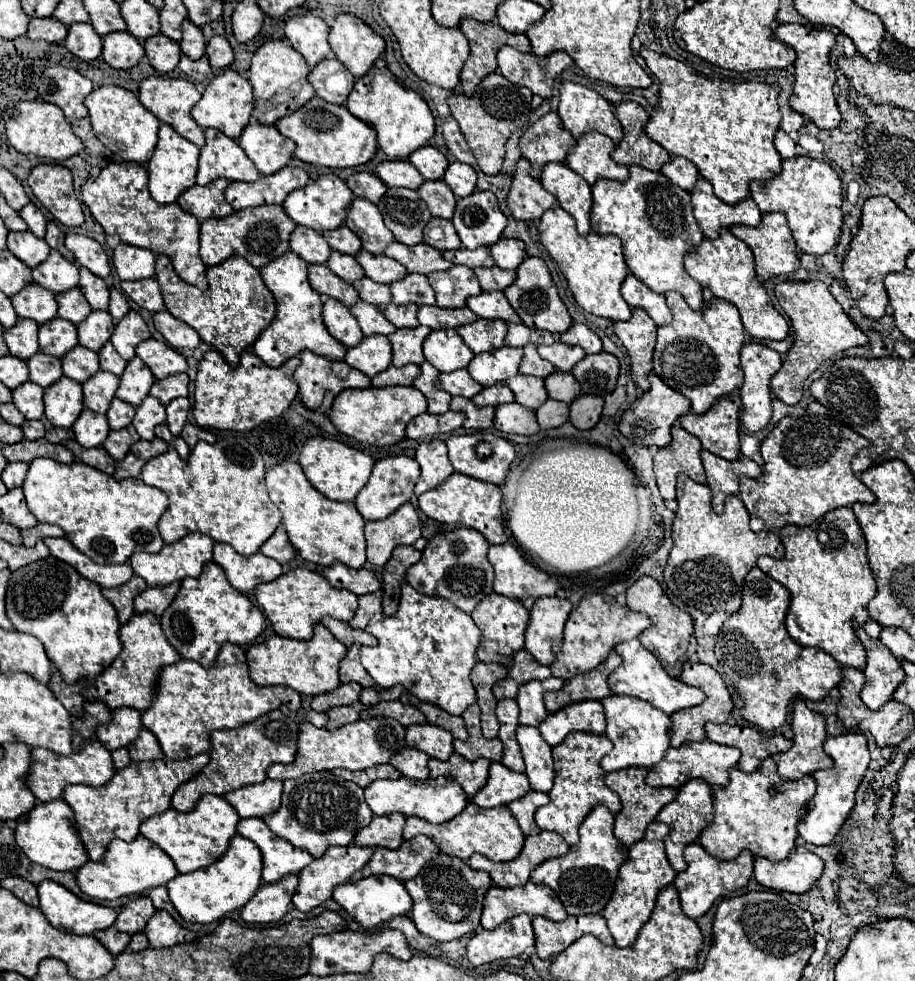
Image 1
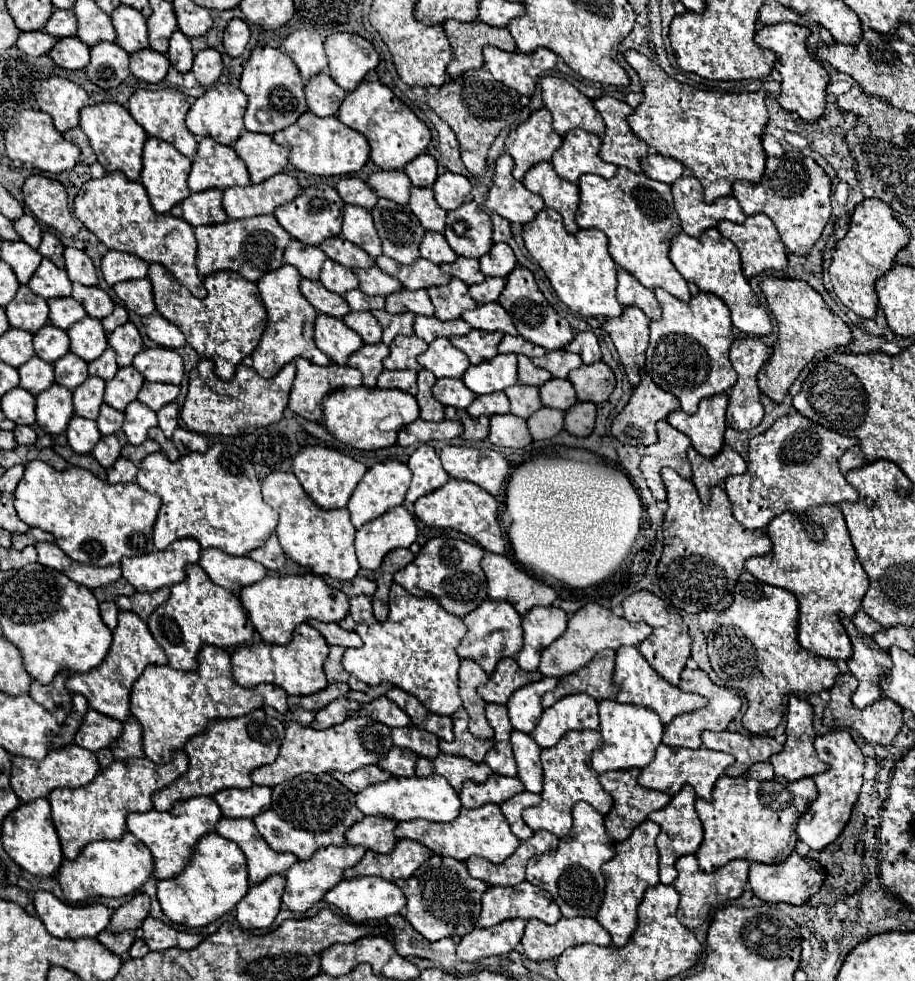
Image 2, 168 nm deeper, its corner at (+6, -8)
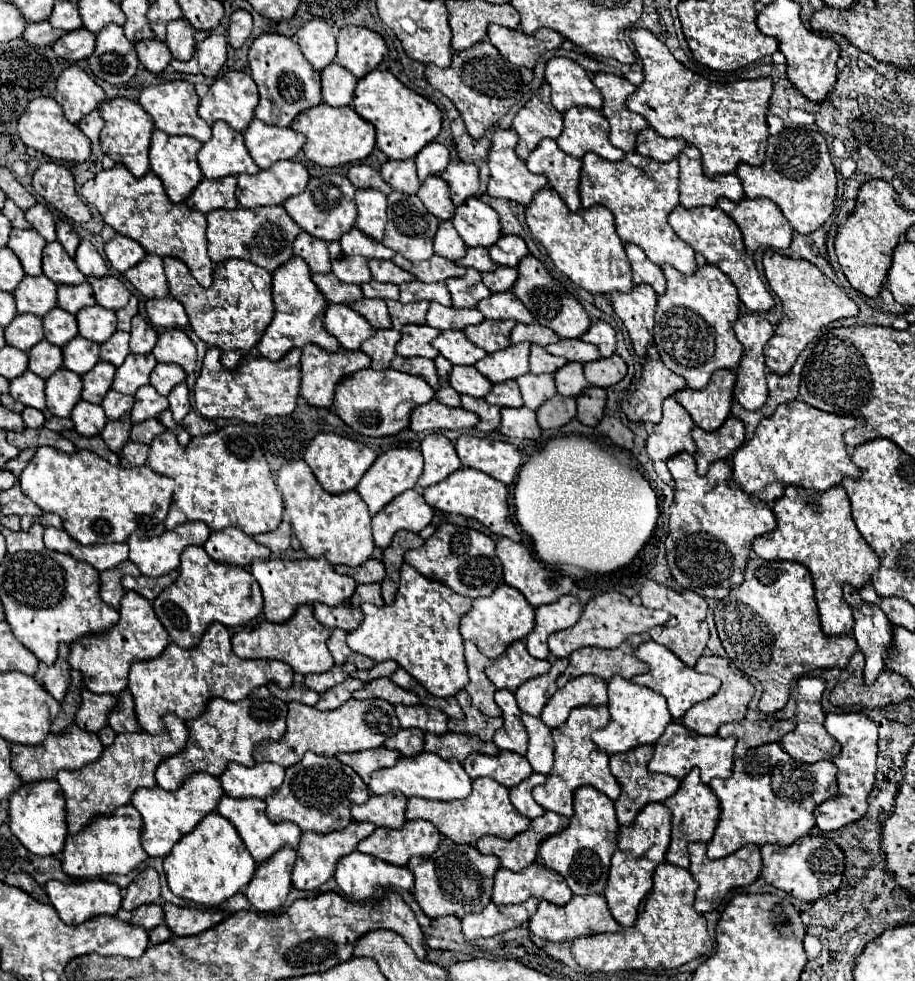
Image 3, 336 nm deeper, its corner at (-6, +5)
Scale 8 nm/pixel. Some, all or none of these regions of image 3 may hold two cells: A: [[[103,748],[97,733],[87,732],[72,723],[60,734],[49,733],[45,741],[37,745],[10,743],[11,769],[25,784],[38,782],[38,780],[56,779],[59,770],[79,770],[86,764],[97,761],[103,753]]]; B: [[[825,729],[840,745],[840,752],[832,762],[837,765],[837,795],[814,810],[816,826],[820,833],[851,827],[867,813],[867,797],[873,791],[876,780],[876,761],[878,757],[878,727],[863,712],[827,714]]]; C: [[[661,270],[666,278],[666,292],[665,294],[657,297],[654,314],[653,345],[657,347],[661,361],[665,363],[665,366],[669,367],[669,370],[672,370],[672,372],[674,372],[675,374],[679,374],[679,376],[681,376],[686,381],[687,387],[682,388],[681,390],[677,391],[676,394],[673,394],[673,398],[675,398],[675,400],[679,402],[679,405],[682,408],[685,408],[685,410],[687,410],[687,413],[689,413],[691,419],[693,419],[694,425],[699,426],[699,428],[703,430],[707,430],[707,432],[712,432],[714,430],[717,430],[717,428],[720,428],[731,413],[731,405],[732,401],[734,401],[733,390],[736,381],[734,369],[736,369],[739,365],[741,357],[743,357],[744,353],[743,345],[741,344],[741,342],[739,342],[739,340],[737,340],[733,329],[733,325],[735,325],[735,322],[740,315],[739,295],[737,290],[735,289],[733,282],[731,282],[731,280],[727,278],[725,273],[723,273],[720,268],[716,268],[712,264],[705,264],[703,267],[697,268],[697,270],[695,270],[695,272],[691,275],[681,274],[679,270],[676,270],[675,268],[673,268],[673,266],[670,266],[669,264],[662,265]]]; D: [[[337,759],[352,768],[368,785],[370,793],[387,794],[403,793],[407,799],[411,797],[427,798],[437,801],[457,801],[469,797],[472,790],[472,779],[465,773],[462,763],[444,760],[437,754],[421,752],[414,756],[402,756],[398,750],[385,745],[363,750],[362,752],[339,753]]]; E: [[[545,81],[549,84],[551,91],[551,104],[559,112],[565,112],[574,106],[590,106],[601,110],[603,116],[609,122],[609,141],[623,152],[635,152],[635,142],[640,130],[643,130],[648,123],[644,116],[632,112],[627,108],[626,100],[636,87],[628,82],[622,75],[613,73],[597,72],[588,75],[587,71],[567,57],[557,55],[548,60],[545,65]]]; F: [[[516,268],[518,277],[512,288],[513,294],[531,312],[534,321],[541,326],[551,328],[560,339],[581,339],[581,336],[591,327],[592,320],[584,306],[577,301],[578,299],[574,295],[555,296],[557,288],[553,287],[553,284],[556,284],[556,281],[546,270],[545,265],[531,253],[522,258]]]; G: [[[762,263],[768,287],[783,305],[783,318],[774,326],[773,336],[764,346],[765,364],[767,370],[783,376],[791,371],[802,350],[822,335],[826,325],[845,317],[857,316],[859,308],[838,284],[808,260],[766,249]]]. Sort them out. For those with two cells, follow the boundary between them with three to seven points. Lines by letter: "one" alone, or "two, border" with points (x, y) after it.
A: one
B: one
C: two, border (733, 369), (717, 369), (710, 376), (706, 384), (698, 389), (687, 387)
D: two, border (400, 755), (392, 765), (375, 769), (369, 775), (368, 785)
E: two, border (591, 76), (590, 80), (602, 97), (600, 109)
F: one
G: one

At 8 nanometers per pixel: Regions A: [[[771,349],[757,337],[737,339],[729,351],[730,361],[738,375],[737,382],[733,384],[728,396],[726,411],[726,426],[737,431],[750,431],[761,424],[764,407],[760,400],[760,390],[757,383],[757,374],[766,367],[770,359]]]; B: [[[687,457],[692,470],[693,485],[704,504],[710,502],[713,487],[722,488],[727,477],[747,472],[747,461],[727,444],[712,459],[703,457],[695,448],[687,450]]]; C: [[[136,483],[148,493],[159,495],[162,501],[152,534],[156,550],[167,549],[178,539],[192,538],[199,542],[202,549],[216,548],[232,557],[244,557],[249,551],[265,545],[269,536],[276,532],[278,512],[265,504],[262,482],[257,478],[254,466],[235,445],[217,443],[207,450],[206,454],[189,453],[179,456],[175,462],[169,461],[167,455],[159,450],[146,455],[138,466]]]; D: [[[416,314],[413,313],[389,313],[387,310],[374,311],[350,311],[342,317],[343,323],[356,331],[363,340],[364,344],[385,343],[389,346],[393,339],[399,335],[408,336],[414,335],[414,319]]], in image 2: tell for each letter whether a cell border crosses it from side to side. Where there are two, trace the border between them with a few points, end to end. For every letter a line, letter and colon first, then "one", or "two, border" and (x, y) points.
A: one
B: one
C: one
D: two, border (372, 311), (372, 316), (380, 325), (382, 341)

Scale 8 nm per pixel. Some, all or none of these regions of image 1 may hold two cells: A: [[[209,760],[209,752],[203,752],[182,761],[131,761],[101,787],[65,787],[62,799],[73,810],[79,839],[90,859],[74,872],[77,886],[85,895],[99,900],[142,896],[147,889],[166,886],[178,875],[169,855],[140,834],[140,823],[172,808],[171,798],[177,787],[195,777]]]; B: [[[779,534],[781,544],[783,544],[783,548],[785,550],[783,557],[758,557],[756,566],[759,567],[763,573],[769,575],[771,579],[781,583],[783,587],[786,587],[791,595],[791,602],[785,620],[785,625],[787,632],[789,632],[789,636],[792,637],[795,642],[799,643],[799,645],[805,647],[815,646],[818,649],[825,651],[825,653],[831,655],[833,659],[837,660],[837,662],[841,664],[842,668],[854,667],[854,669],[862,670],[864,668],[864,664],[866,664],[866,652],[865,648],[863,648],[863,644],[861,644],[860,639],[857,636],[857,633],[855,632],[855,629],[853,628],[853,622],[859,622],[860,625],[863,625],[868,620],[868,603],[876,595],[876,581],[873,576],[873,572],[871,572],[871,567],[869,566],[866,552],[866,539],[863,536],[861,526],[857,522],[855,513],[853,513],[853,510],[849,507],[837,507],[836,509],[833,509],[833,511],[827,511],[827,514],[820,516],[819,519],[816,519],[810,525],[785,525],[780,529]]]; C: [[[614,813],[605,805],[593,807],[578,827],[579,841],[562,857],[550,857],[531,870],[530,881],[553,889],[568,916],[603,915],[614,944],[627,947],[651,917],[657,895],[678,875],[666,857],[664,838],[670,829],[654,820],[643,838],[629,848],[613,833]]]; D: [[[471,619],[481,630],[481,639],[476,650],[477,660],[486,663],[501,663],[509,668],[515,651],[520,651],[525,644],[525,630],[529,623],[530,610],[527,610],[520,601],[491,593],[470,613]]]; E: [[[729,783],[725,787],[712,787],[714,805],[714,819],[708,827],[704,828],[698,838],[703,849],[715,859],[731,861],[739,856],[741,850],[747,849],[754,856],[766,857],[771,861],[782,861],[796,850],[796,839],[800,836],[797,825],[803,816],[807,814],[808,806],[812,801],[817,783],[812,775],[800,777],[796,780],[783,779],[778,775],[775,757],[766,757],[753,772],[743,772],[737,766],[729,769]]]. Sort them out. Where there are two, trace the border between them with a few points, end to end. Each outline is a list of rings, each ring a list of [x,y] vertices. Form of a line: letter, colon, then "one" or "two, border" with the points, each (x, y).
A: two, border (140, 834), (130, 841), (113, 838), (106, 846), (100, 859), (96, 861), (90, 860)
B: one
C: two, border (628, 848), (626, 859), (618, 867), (610, 899), (600, 913)
D: one
E: one

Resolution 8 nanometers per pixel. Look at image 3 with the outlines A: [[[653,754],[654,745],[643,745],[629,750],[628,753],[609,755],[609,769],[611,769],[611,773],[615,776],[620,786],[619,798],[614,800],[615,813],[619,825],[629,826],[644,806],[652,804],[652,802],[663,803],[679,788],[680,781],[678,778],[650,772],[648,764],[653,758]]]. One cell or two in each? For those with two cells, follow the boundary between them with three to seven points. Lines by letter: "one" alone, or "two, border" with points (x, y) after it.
A: one

